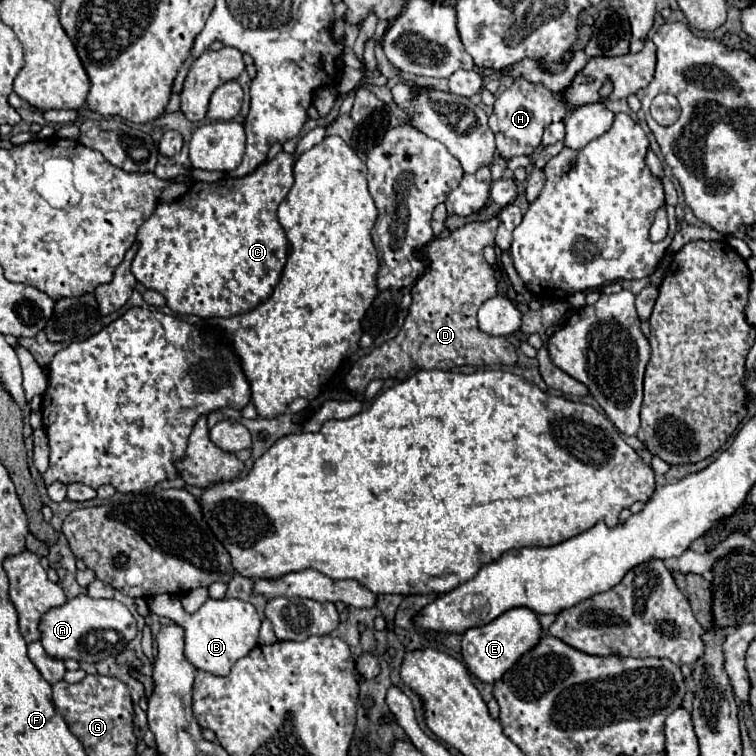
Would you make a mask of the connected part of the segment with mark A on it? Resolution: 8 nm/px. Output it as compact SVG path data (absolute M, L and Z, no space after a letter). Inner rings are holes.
M79 595L75 599L69 599L65 605L49 609L45 615L41 615L39 631L39 641L49 657L59 661L75 659L79 663L97 663L123 651L135 637L137 625L131 611L123 603L115 599L93 599L89 595Z

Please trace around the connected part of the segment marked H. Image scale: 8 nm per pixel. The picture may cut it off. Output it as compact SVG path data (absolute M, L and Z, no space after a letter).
M515 79L513 85L497 97L493 113L489 115L489 127L495 133L499 155L503 159L511 159L517 155L533 155L541 145L543 129L553 123L557 115L561 121L565 115L565 105L551 91L547 91L543 85L535 85L525 79Z

